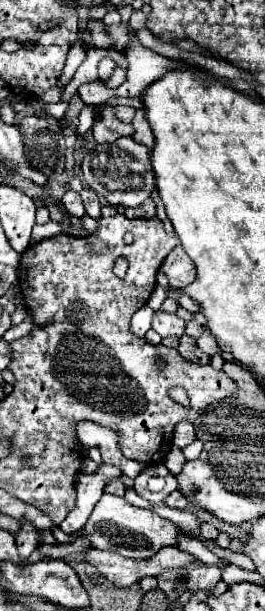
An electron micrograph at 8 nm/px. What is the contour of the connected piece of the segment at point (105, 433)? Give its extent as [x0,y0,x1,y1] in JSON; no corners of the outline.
[75,422,145,478]

